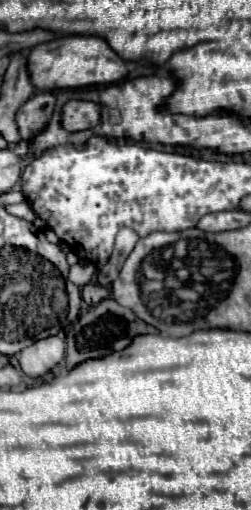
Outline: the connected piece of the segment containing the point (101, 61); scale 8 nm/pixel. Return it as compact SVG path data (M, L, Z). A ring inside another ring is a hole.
M60 36L50 42L38 44L28 54L26 70L30 82L38 90L54 88L78 88L92 84L110 84L126 76L126 62L98 36Z

